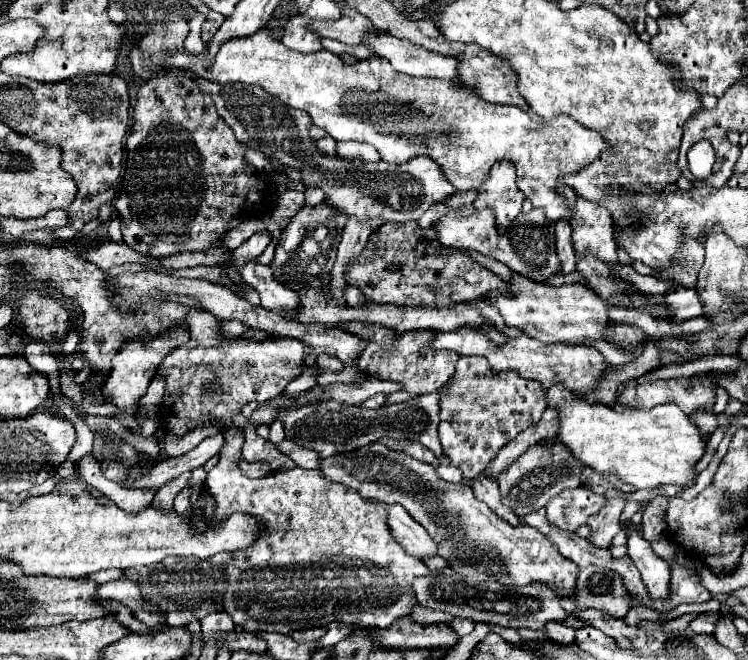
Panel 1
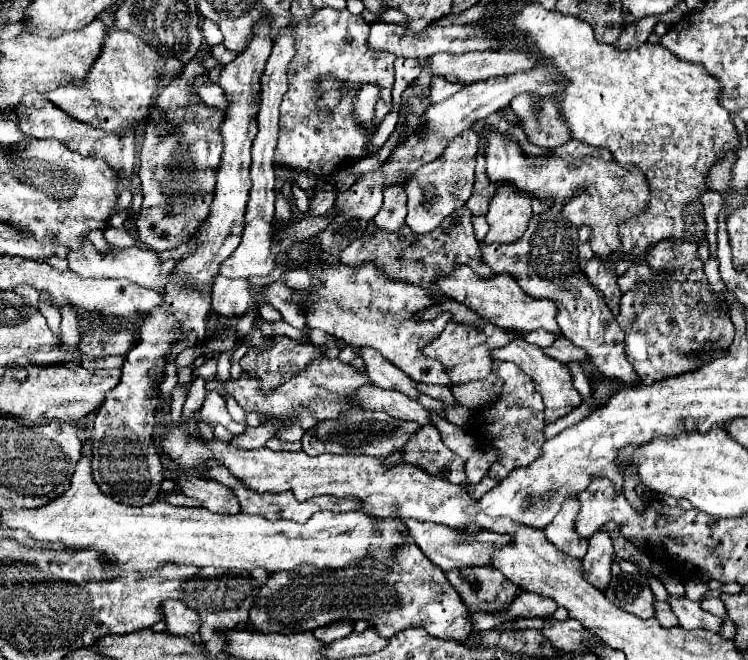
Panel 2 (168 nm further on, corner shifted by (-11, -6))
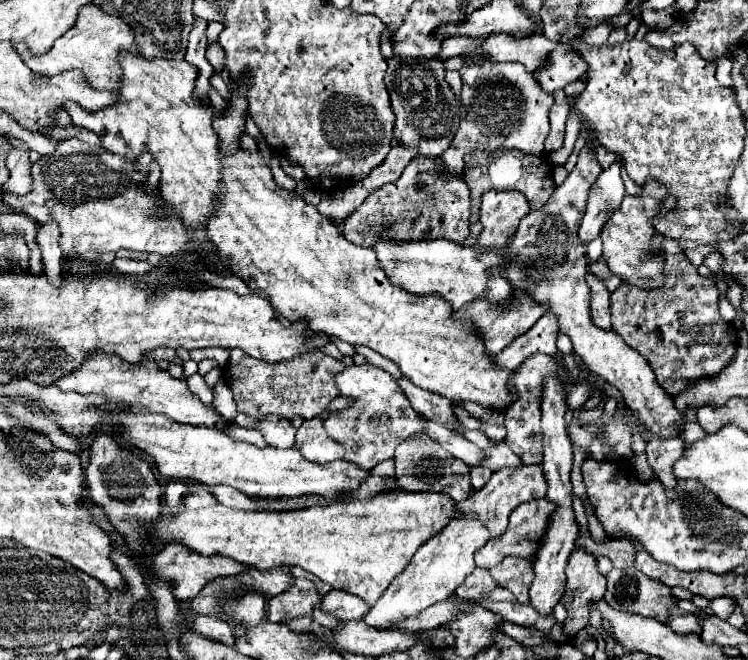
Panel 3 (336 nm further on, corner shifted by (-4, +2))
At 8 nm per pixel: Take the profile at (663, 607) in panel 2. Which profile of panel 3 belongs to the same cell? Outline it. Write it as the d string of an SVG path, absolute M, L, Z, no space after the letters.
M673 608L671 612L671 618L667 619L666 624L669 628L673 628L673 632L693 632L693 634L701 634L701 624L697 620L697 616L693 614L687 614L687 612L679 612L677 608Z

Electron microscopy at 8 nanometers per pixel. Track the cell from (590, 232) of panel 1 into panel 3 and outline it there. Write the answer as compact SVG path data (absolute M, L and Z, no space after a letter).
M587 272L587 284L591 290L591 302L589 302L589 310L591 310L591 320L593 324L597 324L603 330L611 330L611 312L609 312L609 290L605 288L605 284L595 278L591 272Z

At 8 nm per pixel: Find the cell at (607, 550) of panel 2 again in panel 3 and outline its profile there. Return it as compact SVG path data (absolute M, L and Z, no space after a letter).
M575 548L567 564L567 586L563 594L563 606L567 610L567 620L563 622L565 642L575 642L579 630L589 624L589 608L603 598L607 580L597 570L595 556L587 554L583 548Z

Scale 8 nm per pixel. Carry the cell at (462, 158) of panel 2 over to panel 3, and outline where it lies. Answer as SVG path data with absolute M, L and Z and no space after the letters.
M467 64L461 70L461 102L465 106L465 118L453 138L453 144L441 156L451 176L463 174L463 156L475 148L519 150L523 154L539 156L543 152L545 136L549 134L549 108L553 96L541 92L533 74L523 64Z

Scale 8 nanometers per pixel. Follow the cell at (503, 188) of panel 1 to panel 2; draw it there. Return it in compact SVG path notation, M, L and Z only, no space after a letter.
M504 182L496 196L490 202L486 220L490 224L490 230L484 238L486 244L494 242L516 242L524 234L528 220L532 216L530 210L532 196L520 188L516 188L512 182Z

